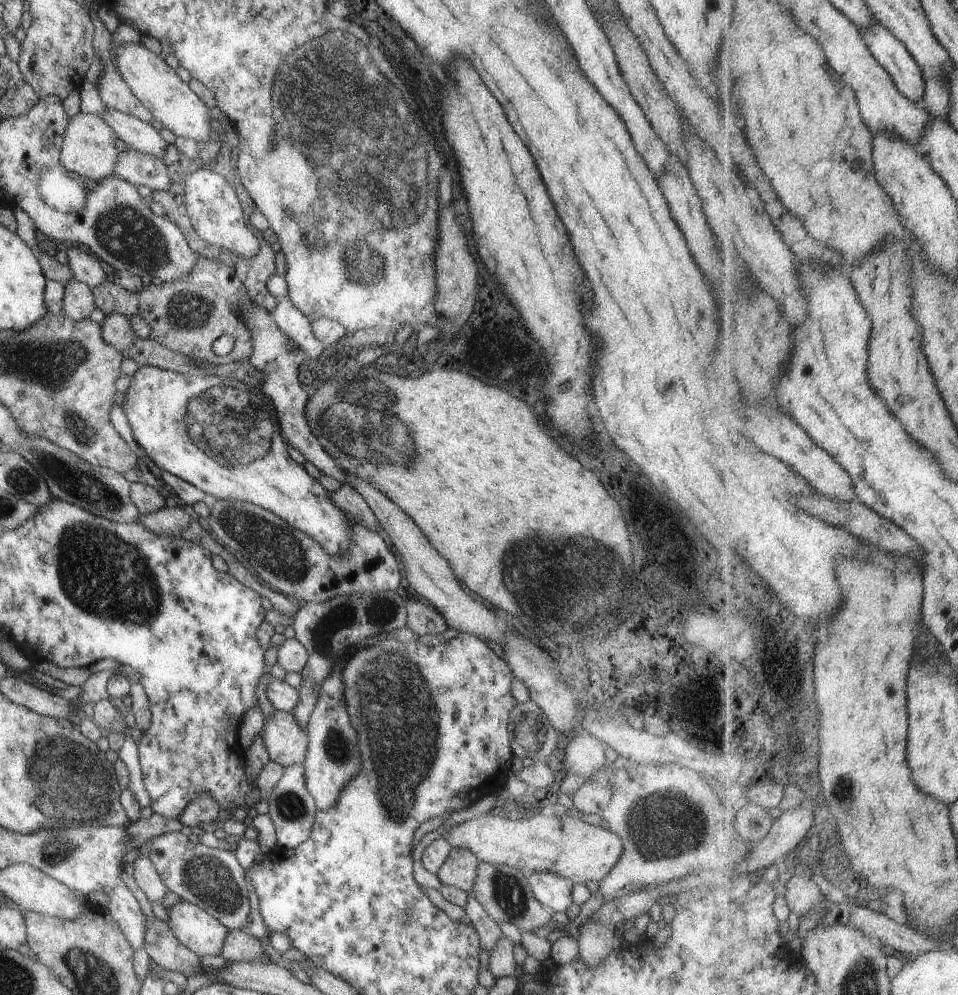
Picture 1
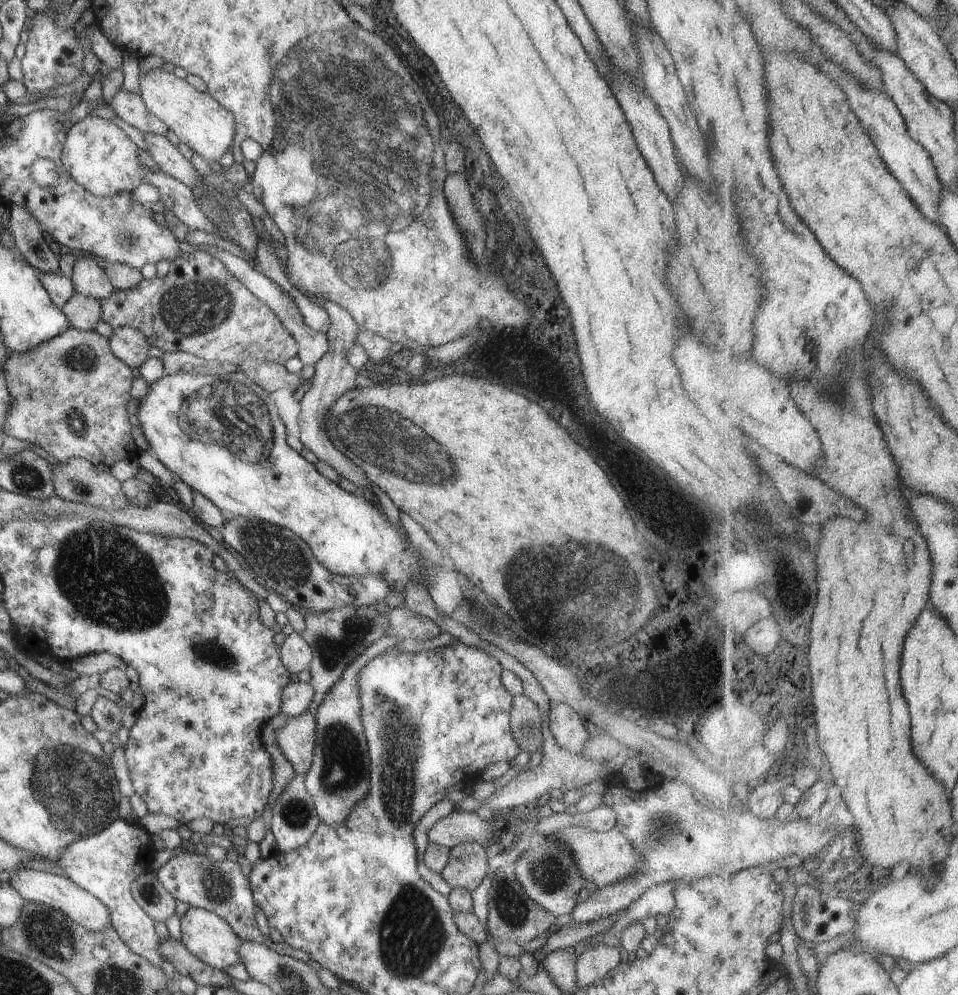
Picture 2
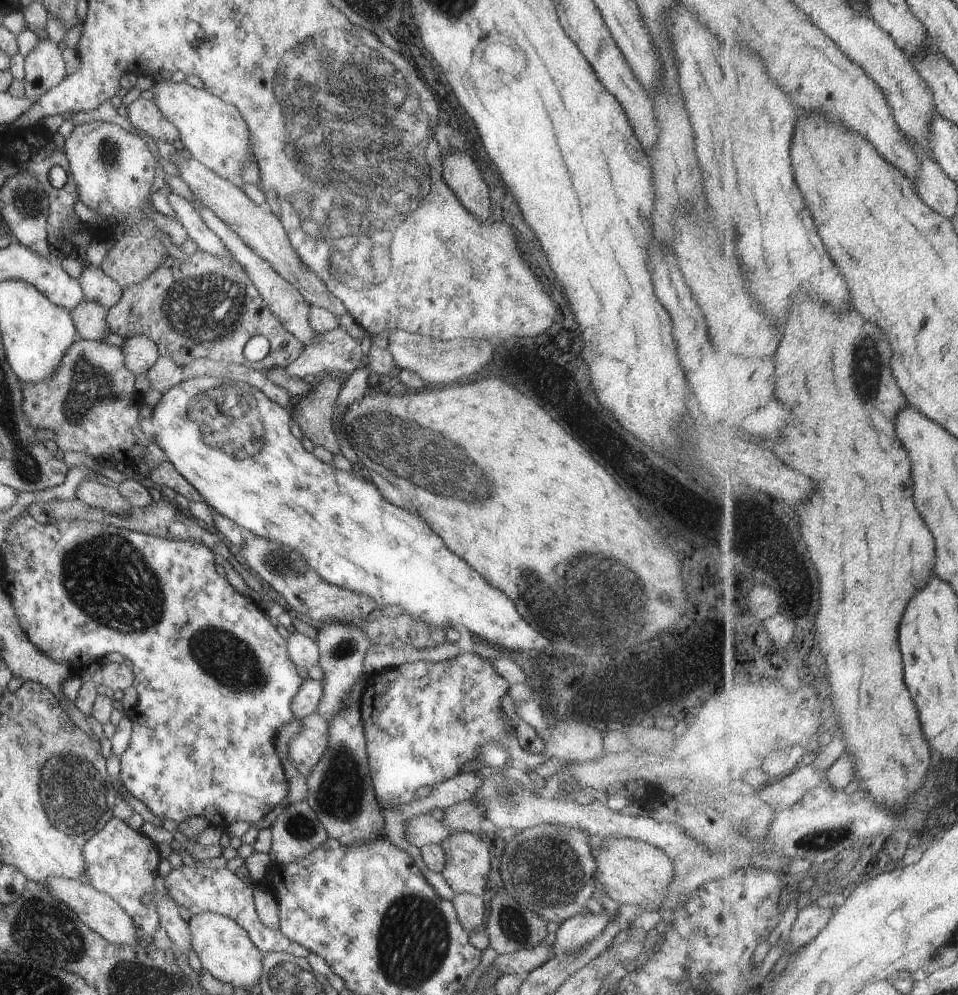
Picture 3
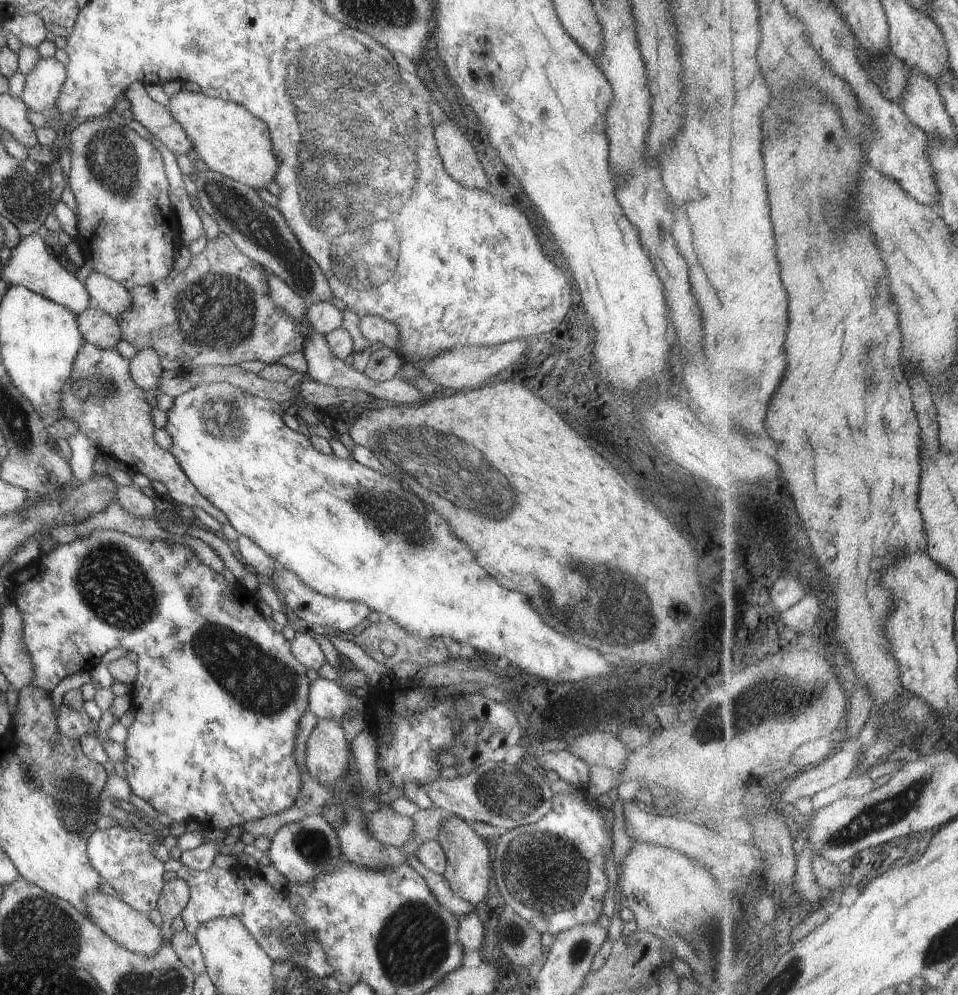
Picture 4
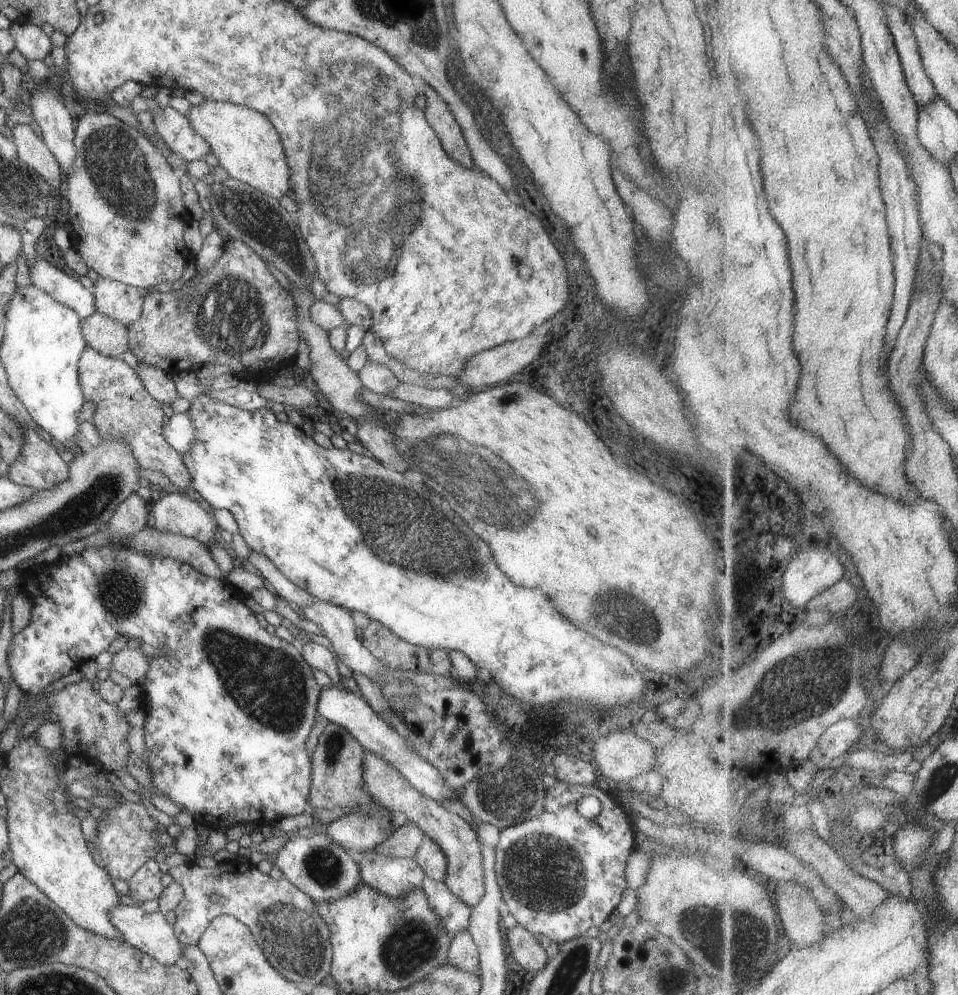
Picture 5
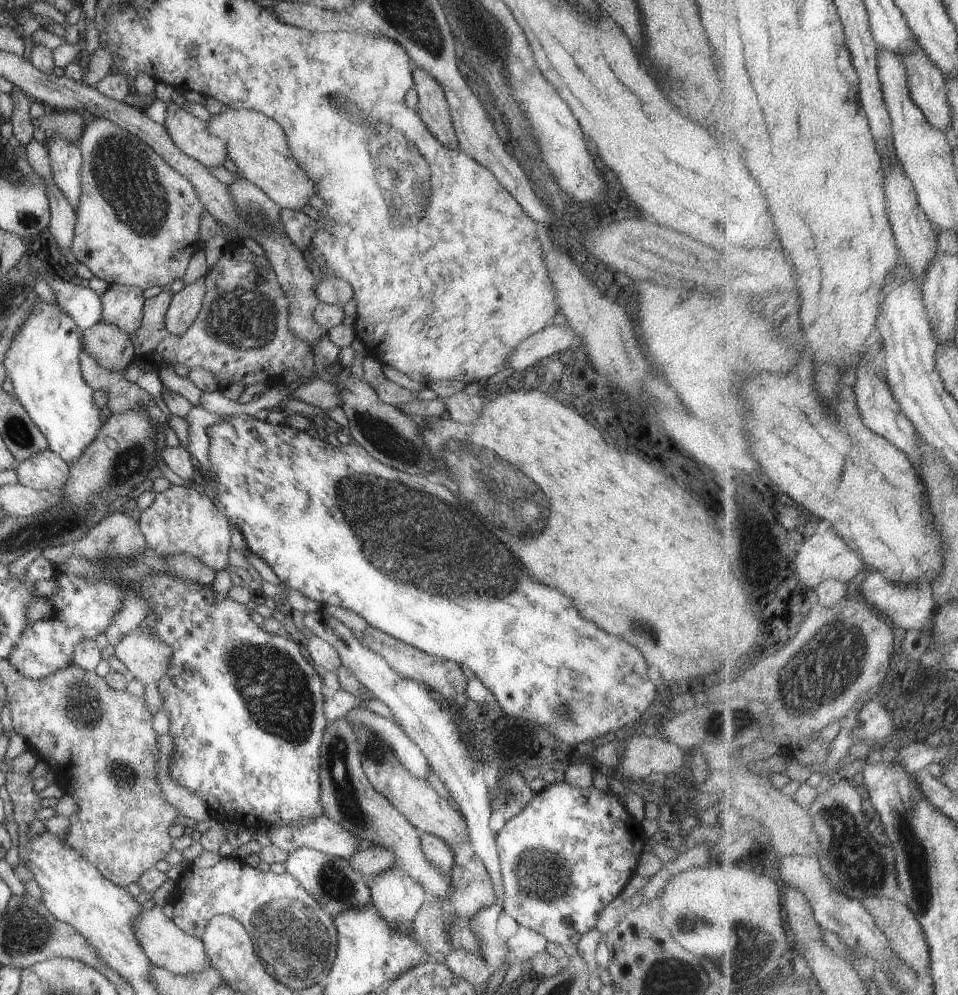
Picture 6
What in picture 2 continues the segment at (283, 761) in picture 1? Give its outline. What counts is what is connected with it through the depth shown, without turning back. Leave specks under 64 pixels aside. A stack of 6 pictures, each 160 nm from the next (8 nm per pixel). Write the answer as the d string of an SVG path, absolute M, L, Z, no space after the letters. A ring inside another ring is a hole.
M305 709L297 716L287 717L284 726L275 731L276 745L295 775L304 775L312 759L316 739L314 717Z

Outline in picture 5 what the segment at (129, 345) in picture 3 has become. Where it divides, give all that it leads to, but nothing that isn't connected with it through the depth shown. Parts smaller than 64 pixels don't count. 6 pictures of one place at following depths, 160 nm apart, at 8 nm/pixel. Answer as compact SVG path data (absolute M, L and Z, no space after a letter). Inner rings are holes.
M136 362L134 372L141 380L145 391L156 402L169 405L179 398L171 377L164 368L153 368L144 362Z

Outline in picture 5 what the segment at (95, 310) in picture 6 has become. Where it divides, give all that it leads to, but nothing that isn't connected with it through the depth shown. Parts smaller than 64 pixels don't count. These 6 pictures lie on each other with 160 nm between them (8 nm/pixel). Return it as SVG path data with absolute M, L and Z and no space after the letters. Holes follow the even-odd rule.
M34 255L34 262L28 267L28 271L32 286L48 293L55 302L73 310L80 319L96 312L91 290L83 288L78 280L47 264L45 258Z

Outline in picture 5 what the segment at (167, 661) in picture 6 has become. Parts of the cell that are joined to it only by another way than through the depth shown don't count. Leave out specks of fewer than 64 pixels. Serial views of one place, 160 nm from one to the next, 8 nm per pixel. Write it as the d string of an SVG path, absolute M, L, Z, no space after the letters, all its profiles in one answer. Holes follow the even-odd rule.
M123 648L111 656L109 669L126 676L131 685L137 685L141 688L151 663L149 658L144 656L140 648Z

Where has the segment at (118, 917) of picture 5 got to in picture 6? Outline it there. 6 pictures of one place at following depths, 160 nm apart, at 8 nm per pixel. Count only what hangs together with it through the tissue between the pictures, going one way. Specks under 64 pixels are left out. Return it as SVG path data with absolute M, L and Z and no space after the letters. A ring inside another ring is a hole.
M168 879L152 893L151 899L155 902L153 908L151 910L143 909L143 912L133 920L131 930L133 930L135 940L139 942L139 946L141 946L143 953L149 958L151 965L157 968L163 968L163 970L167 970L171 974L185 976L185 974L203 971L208 967L209 958L205 956L203 942L201 942L200 938L181 932L175 926L173 920L166 918L161 911L166 904L164 899L165 895L167 893L173 893L176 883Z

